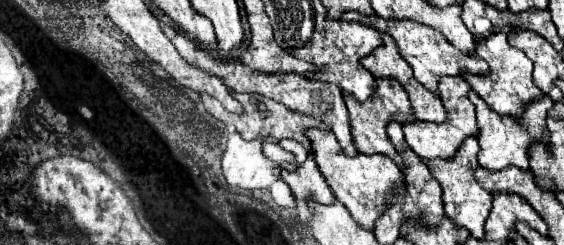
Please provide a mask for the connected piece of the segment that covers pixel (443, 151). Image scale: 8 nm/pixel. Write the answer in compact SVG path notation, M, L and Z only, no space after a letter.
M442 76L438 96L446 110L444 124L432 124L432 122L420 122L420 120L416 120L416 124L402 124L408 148L412 148L422 160L452 158L456 154L456 150L460 148L460 144L464 142L464 138L478 136L476 112L474 112L474 104L468 100L468 90L470 90L468 82L462 76L446 76L446 78Z

